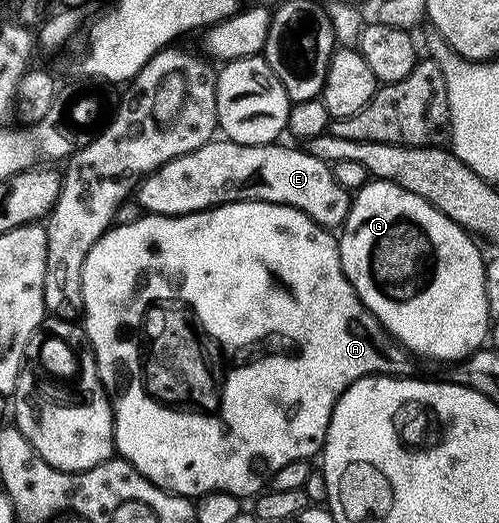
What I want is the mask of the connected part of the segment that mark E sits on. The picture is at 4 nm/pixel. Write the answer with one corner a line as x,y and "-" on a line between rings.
229,139
212,140
204,147
200,147
200,151
192,151
160,167
151,177
146,177
140,182
141,193
141,212
146,215
187,217
193,213
218,209
221,205
239,205
242,201
255,201
304,211
304,215
308,215
319,227
331,231
341,230
345,225
352,204
352,194
344,187
340,187
333,168
325,161
316,159
311,153
306,152
305,148
285,149
282,143
241,145

